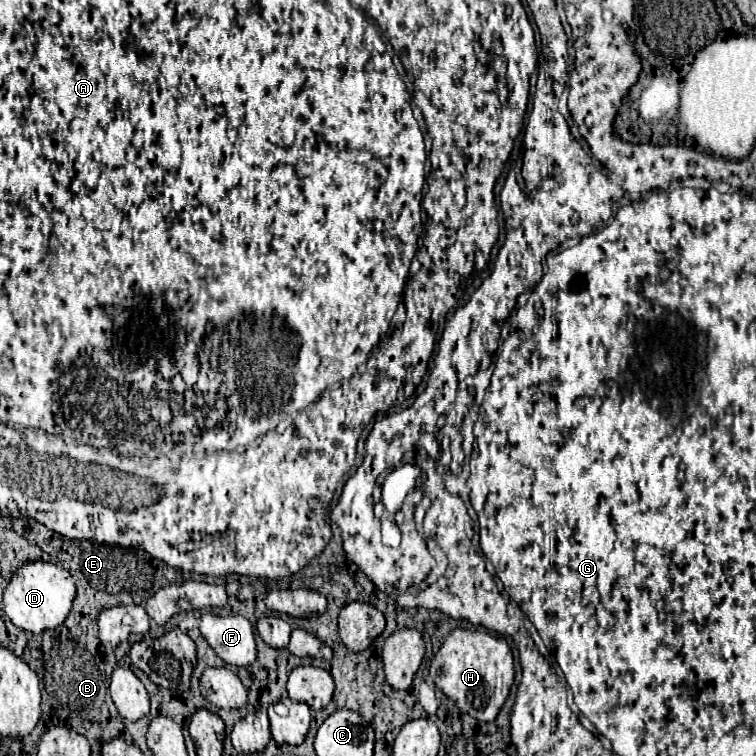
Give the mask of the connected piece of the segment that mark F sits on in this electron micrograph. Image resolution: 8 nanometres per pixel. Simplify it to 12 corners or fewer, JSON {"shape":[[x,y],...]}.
{"shape":[[206,614],[200,634],[228,666],[254,664],[244,616]]}

